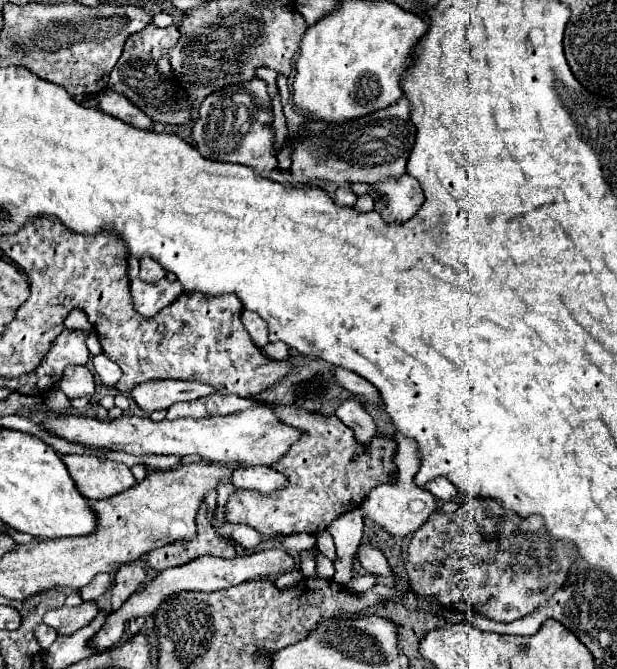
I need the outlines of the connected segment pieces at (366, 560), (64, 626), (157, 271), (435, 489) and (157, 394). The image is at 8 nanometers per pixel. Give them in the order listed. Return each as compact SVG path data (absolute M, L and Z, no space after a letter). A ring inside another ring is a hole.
M363 545L363 547L357 551L357 557L359 557L359 561L361 561L361 567L367 569L371 575L375 575L375 577L381 575L381 577L389 577L389 579L401 581L401 579L393 573L389 561L385 559L385 555L383 555L379 549L375 549L375 547L371 547L371 545Z
M83 601L77 607L63 605L55 611L47 611L47 615L43 617L43 623L57 629L59 635L73 635L75 631L91 623L97 613L99 613L99 607L95 601Z
M145 257L143 261L141 261L141 273L139 273L139 279L143 279L145 283L157 283L159 279L166 279L170 282L175 282L177 277L173 273L169 273L163 269L163 267L159 267L159 263L155 263L153 259L149 259L149 257Z
M437 477L437 479L429 481L425 489L427 489L429 493L433 493L433 495L435 495L437 499L441 499L441 501L451 501L451 499L459 493L459 489L457 489L451 481L447 481L447 479L443 479L443 477Z
M165 379L165 381L153 381L153 383L141 383L131 391L131 397L135 403L145 411L157 411L157 409L167 409L177 401L189 401L189 399L199 399L205 395L215 393L213 387L205 383L195 383L195 381L175 381L175 379Z

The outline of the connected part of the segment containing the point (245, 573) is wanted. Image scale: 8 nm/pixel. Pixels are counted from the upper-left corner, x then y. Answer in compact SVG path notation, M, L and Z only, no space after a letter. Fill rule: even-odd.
M273 547L273 549L265 549L265 551L259 551L259 553L251 553L251 555L239 555L235 559L207 557L205 555L205 557L193 559L191 563L185 563L185 565L179 565L179 567L173 567L173 569L165 569L153 579L153 583L149 583L139 593L133 593L123 603L121 609L113 611L109 615L109 619L105 621L101 631L95 637L91 637L89 647L93 651L105 651L105 649L115 647L119 643L119 639L123 635L123 629L125 629L125 623L129 619L147 617L149 613L155 613L159 609L159 605L175 593L181 593L181 591L219 591L219 589L229 589L231 585L239 585L243 581L251 581L251 579L259 579L259 577L277 577L285 571L291 571L295 563L297 563L295 557L289 555L285 549Z

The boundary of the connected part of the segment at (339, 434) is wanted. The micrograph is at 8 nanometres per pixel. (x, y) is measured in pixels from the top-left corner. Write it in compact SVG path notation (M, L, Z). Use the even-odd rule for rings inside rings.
M277 405L277 415L283 423L303 431L303 437L293 443L293 447L279 463L273 465L273 469L289 477L289 487L269 495L245 489L235 491L227 503L227 521L231 523L251 525L265 537L271 537L275 533L317 535L323 533L339 515L357 509L373 487L389 483L391 471L397 471L393 463L395 441L391 439L375 437L369 451L361 455L361 459L355 459L353 455L361 451L359 443L355 441L353 431L335 415L325 417L297 409L293 405Z

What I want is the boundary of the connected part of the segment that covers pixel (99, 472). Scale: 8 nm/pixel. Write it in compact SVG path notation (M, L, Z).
M63 455L77 489L87 499L107 499L121 491L127 491L137 483L131 469L123 463L99 459L95 455Z

